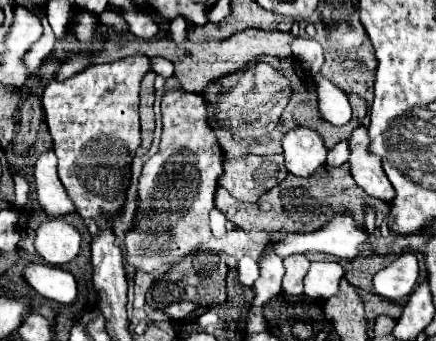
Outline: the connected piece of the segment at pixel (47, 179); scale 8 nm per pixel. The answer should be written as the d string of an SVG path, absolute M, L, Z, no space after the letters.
M53 149L39 155L33 175L35 175L37 199L49 215L59 217L59 215L75 211L73 203L69 201L69 197L57 177L57 157L55 157Z

